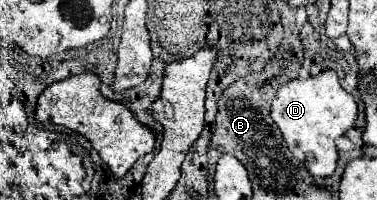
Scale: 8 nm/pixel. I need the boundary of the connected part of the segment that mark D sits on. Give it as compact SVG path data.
M324 70L306 80L292 80L284 84L272 100L272 120L282 130L290 152L306 164L308 172L316 178L332 176L336 170L338 148L336 138L344 136L358 118L358 104L338 80L336 70Z

